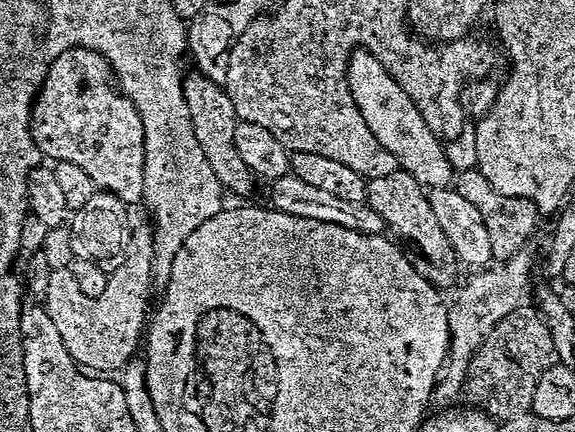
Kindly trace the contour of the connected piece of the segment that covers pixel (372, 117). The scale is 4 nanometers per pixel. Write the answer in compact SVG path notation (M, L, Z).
M357 49L348 56L348 88L362 113L362 121L366 121L380 144L394 153L399 170L410 173L424 189L453 186L454 170L447 159L445 144L422 121L422 113L418 113L412 98L386 73L383 62L371 51Z

